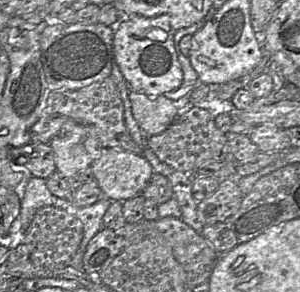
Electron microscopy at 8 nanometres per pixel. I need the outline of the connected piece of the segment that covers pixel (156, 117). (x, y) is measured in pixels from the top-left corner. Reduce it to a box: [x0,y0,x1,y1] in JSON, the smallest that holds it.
[129,92,178,137]

